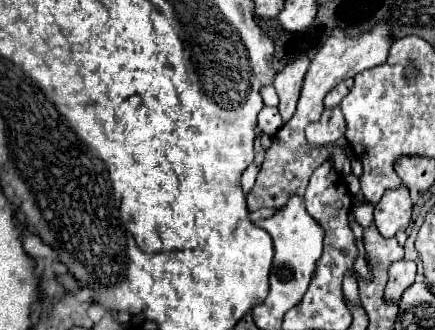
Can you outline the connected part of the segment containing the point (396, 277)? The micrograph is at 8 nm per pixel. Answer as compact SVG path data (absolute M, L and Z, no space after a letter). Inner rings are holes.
M396 261L390 265L388 285L386 285L386 301L398 303L402 293L414 283L416 279L416 263L414 261Z

